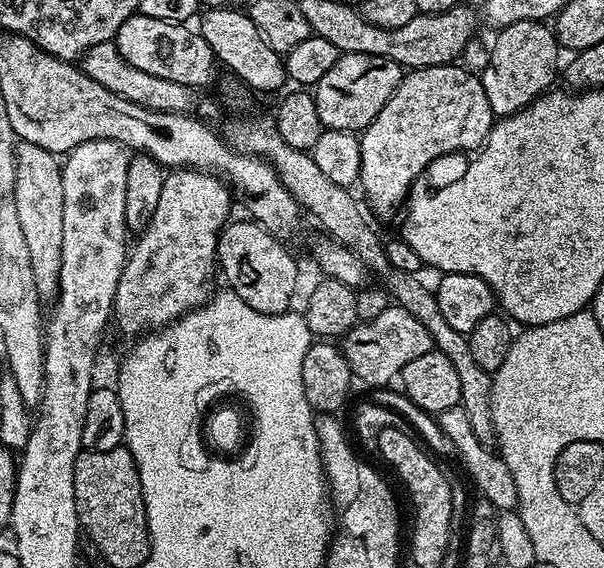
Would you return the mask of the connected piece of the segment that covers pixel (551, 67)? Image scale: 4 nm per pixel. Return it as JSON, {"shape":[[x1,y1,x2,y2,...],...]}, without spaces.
{"shape":[[540,20,512,22,512,26,497,29,495,36,490,65,480,72,480,79,484,94,488,94,488,106,492,106,495,117,501,118,524,110,553,85,554,75,560,72,560,45,557,36]]}

